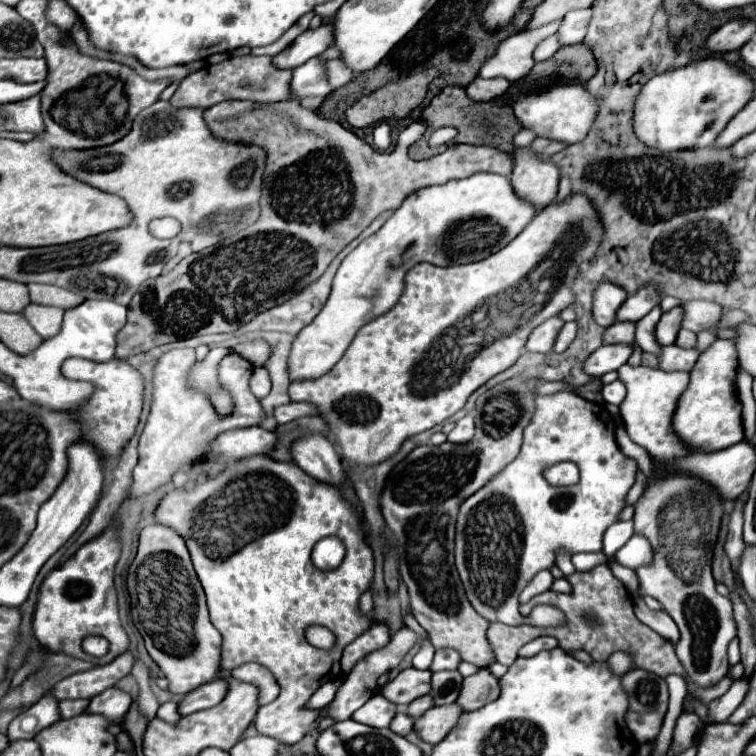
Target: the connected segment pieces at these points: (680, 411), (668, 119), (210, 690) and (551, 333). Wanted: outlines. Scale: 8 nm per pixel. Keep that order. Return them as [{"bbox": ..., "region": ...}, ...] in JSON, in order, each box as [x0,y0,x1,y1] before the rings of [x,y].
[{"bbox":[673,339,743,451],"region":[[[717,339],[707,351],[703,351],[691,369],[691,381],[683,395],[679,397],[673,431],[681,443],[691,451],[721,451],[743,441],[741,425],[741,405],[735,391],[735,369],[737,351],[731,339]]]},{"bbox":[633,59,753,151],"region":[[[701,59],[679,69],[655,75],[635,97],[633,131],[647,147],[683,151],[709,147],[729,119],[753,97],[753,83],[723,59]]]},{"bbox":[179,679,229,715],"region":[[[225,679],[213,681],[213,683],[205,683],[205,685],[197,687],[195,691],[191,691],[179,703],[179,713],[181,715],[189,715],[189,713],[195,713],[195,711],[201,711],[201,709],[215,707],[219,701],[223,701],[227,691],[229,691],[229,683]]]},{"bbox":[525,317,563,353],"region":[[[559,317],[547,319],[545,323],[541,323],[539,327],[533,329],[533,333],[529,335],[529,341],[527,341],[525,349],[531,351],[531,353],[549,353],[561,327],[563,327],[563,321]]]}]

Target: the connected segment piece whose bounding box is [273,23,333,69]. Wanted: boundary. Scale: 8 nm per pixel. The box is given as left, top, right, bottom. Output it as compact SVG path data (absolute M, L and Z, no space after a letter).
M331 23L321 25L315 31L309 29L303 35L299 35L287 49L283 49L279 55L273 57L273 63L279 69L295 69L295 67L307 63L309 59L317 57L319 53L323 53L329 45L333 45Z

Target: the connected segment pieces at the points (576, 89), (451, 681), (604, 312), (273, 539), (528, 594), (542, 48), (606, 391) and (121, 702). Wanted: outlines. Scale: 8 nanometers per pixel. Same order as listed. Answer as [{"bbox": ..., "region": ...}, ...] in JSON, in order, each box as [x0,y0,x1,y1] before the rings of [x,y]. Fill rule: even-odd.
[{"bbox":[507,81,597,145],"region":[[[573,81],[567,85],[557,85],[541,95],[527,95],[527,97],[519,97],[513,101],[507,99],[507,101],[513,105],[515,117],[523,129],[533,131],[537,137],[561,141],[567,145],[573,145],[585,139],[597,113],[593,97],[585,91],[581,83],[573,83]]]},{"bbox":[431,671,461,705],"region":[[[437,671],[431,677],[431,697],[435,705],[449,705],[457,699],[461,689],[461,673],[459,671]]]},{"bbox":[593,281,627,327],"region":[[[601,281],[593,293],[593,319],[595,323],[599,323],[601,327],[609,327],[615,321],[615,311],[619,309],[619,305],[627,299],[627,293],[609,281]]]},{"bbox":[153,455,375,745],"region":[[[255,455],[241,463],[253,463],[253,473],[257,473],[257,479],[263,485],[255,485],[257,481],[249,481],[249,479],[241,481],[241,471],[245,467],[241,467],[239,461],[235,461],[227,465],[219,473],[219,477],[215,477],[217,481],[207,479],[205,483],[201,483],[201,495],[193,495],[193,507],[187,507],[185,503],[185,521],[173,521],[171,497],[175,495],[167,495],[163,501],[159,501],[153,517],[155,517],[155,523],[165,521],[165,525],[173,527],[179,535],[183,535],[187,543],[193,567],[207,595],[211,623],[217,627],[217,631],[223,637],[221,671],[231,671],[243,663],[255,661],[271,669],[271,673],[279,681],[281,693],[273,703],[264,705],[257,711],[255,729],[265,737],[273,737],[285,745],[293,745],[309,731],[309,725],[319,715],[319,711],[305,711],[307,699],[319,689],[321,683],[339,678],[341,675],[339,661],[341,661],[343,649],[371,625],[371,619],[359,613],[357,603],[359,603],[359,597],[371,589],[375,557],[373,557],[373,549],[367,543],[365,527],[359,527],[359,511],[351,511],[351,503],[347,503],[347,497],[343,497],[343,491],[339,487],[329,487],[327,483],[319,483],[311,475],[303,473],[299,465],[273,461],[267,455]],[[227,475],[239,475],[239,479],[219,481],[223,477],[227,479]],[[329,535],[335,535],[345,543],[347,555],[337,569],[321,571],[313,565],[311,551],[319,539]],[[193,537],[199,543],[205,541],[205,547],[201,545],[195,547]],[[311,625],[321,625],[329,629],[335,635],[335,645],[331,649],[313,647],[305,637],[305,629]]]},{"bbox":[519,571,553,603],"region":[[[541,571],[541,573],[537,573],[537,575],[533,577],[533,581],[523,589],[519,601],[521,601],[521,603],[527,603],[527,601],[531,601],[535,595],[551,589],[551,585],[553,585],[553,575],[551,575],[551,571]]]},{"bbox":[535,35,559,61],"region":[[[553,35],[551,39],[545,39],[537,49],[535,49],[535,59],[537,61],[545,61],[549,57],[553,57],[553,53],[559,49],[559,43],[557,43],[557,35]]]},{"bbox":[603,379,625,405],"region":[[[617,379],[617,381],[613,381],[613,383],[609,383],[609,385],[603,385],[603,399],[607,401],[607,403],[613,403],[613,405],[619,405],[623,399],[625,399],[625,387],[623,387],[623,383]]]},{"bbox":[87,687,133,725],"region":[[[109,687],[89,701],[87,713],[99,713],[99,715],[107,717],[113,725],[121,725],[131,709],[131,703],[133,703],[133,699],[129,693],[125,693],[123,689],[117,689],[117,687]]]}]

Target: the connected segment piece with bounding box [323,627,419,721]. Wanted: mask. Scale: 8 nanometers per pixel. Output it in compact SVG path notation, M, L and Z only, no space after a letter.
M401 627L401 629L391 637L391 641L387 643L387 647L381 647L381 651L373 651L371 655L367 655L367 659L361 659L361 661L351 669L351 673L349 673L349 675L345 677L345 681L341 683L339 693L337 693L335 699L323 709L323 713L325 713L327 717L331 717L333 721L349 719L355 709L359 709L367 699L371 699L371 697L375 695L379 675L383 675L383 673L391 671L393 667L397 667L397 665L401 663L403 655L405 655L417 641L419 641L419 639L417 639L417 635L415 635L411 629Z

